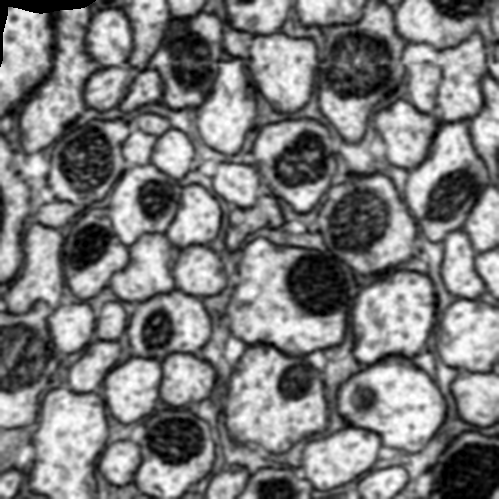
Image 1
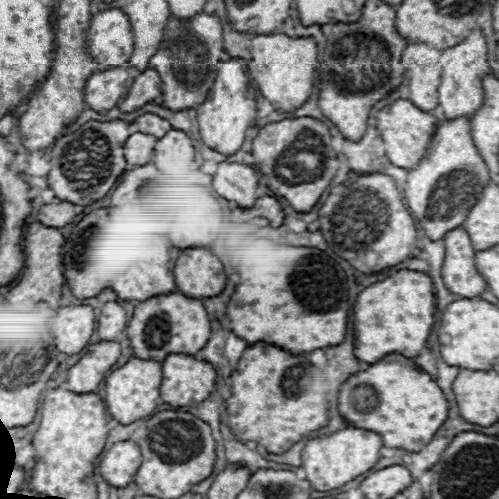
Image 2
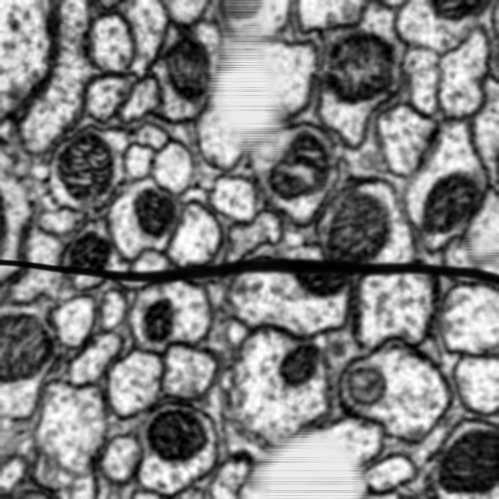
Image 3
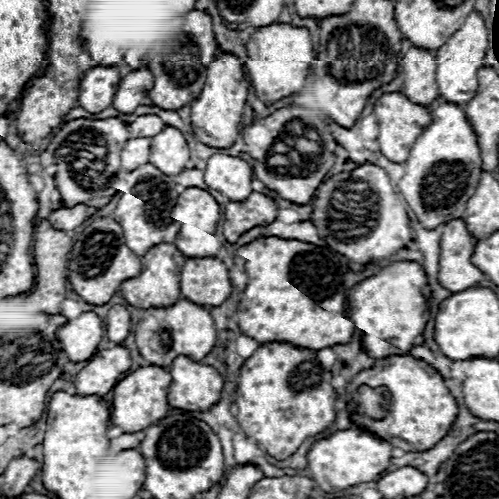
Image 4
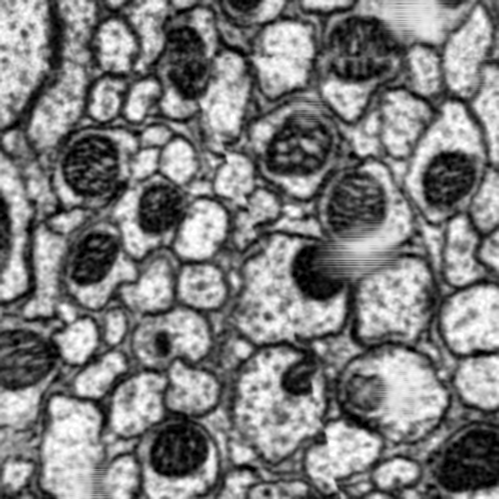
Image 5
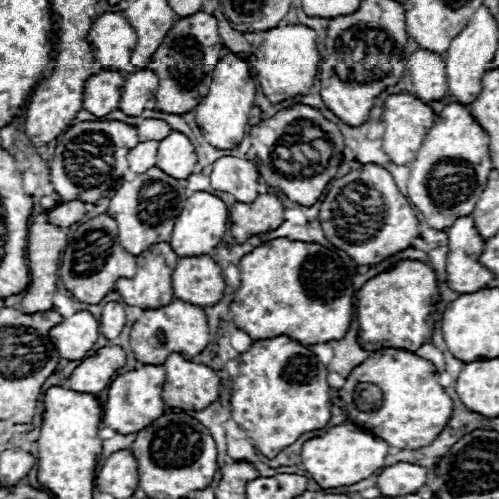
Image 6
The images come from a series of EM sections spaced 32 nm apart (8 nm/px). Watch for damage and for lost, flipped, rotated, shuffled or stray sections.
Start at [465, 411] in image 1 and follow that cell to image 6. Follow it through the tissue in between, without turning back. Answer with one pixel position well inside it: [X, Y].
[485, 387]

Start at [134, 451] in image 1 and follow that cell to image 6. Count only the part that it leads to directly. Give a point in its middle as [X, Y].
[119, 476]

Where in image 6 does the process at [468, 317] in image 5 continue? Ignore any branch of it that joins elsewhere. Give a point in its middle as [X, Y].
[476, 325]

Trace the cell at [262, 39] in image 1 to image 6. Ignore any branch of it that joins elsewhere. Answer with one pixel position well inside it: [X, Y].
[287, 64]

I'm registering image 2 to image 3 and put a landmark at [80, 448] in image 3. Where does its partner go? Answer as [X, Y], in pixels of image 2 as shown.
[79, 454]

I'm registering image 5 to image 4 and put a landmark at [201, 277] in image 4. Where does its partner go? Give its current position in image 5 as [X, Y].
[198, 280]

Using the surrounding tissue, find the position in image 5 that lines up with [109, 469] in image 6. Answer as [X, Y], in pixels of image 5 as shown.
[112, 475]

